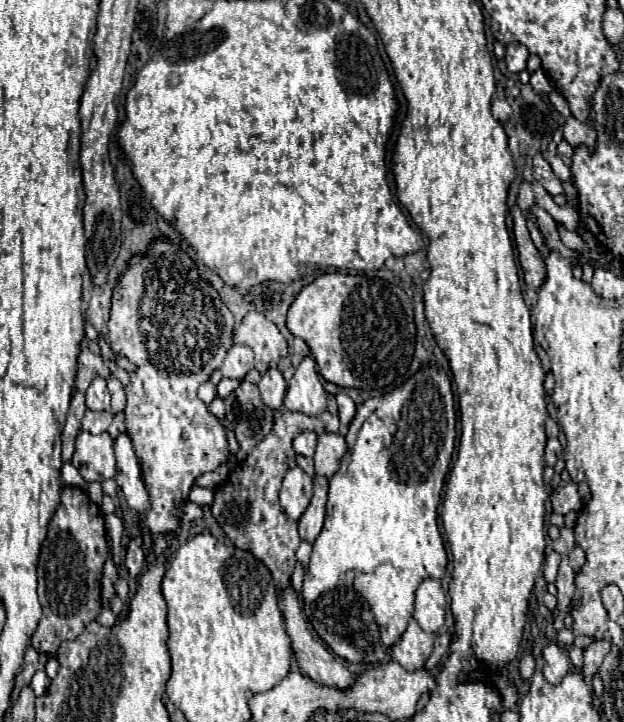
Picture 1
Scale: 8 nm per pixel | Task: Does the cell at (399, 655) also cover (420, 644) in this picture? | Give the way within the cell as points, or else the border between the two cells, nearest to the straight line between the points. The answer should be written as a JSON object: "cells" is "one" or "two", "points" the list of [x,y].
{"cells":"one","points":[[413,659]]}

